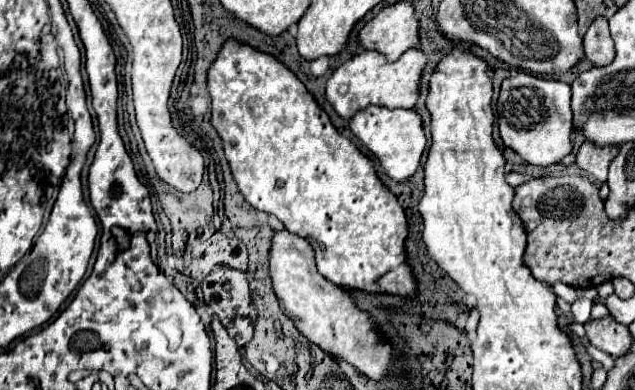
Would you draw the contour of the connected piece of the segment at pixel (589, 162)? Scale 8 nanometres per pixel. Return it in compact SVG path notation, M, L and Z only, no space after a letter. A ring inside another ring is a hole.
M585 142L585 144L581 144L581 148L577 152L577 166L593 180L605 184L613 156L615 156L615 148L597 148L597 146ZM595 152L607 152L607 154L595 154Z

